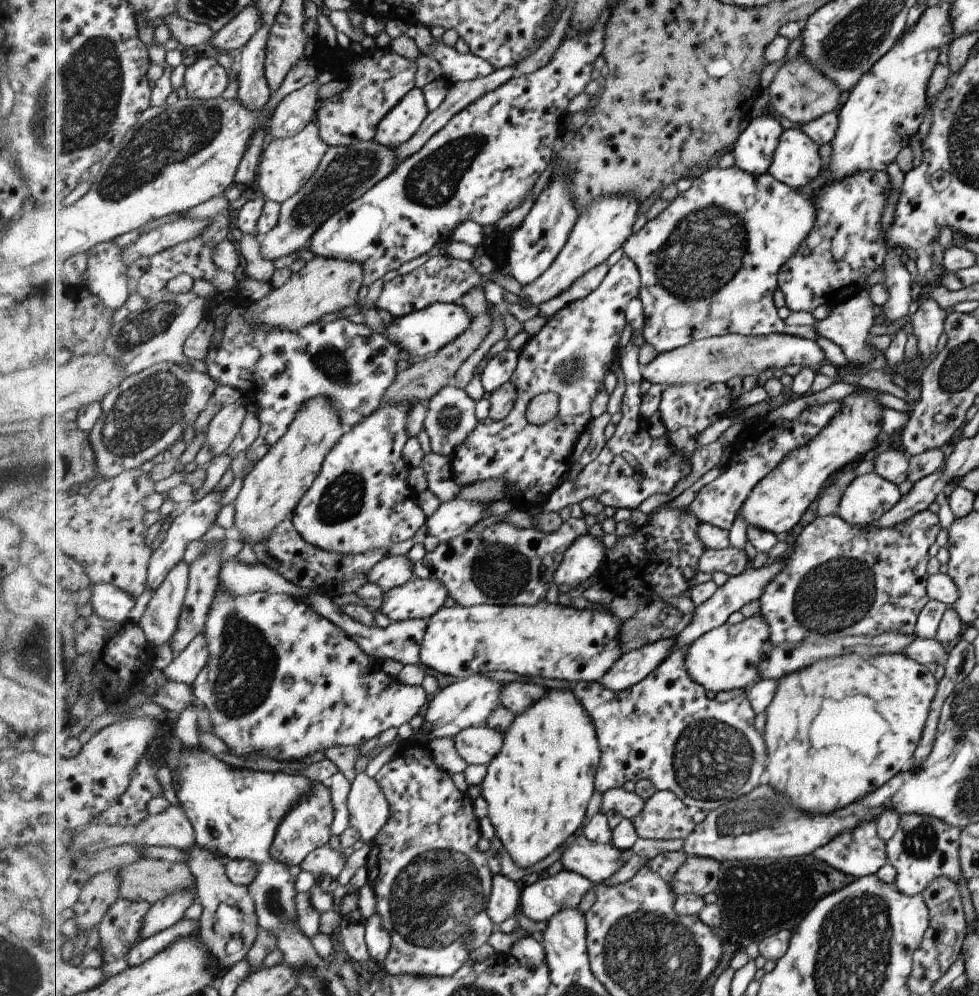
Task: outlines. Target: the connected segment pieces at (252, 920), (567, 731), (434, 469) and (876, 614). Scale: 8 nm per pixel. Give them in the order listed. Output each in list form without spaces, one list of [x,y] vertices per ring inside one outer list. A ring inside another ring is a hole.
[[[199,845],[190,850],[183,851],[187,858],[185,863],[194,874],[197,888],[197,901],[203,906],[199,918],[201,940],[213,954],[219,956],[223,969],[235,966],[237,962],[248,958],[249,951],[253,948],[261,928],[254,897],[247,885],[237,885],[229,878],[226,865],[220,862],[219,857]]]
[[[573,688],[547,689],[541,700],[515,716],[504,735],[501,752],[488,764],[481,794],[490,806],[490,822],[503,847],[511,854],[515,864],[531,868],[555,850],[563,848],[581,828],[596,791],[596,774],[602,757],[600,739],[592,715],[585,710]]]
[[[429,452],[423,459],[421,467],[423,467],[427,473],[428,488],[431,489],[443,503],[455,500],[459,494],[463,492],[463,486],[459,486],[459,484],[455,482],[451,457]]]
[[[928,509],[917,512],[909,518],[909,520],[903,520],[891,528],[877,528],[876,526],[851,526],[844,521],[844,519],[838,516],[816,516],[811,524],[808,524],[801,532],[801,536],[797,539],[797,542],[793,545],[791,554],[788,556],[787,566],[783,568],[783,572],[771,582],[771,586],[765,590],[765,594],[760,598],[761,613],[768,619],[770,626],[772,627],[772,642],[777,648],[785,648],[785,650],[791,650],[791,648],[797,648],[797,646],[805,646],[805,644],[821,644],[822,642],[833,642],[833,640],[839,640],[839,638],[845,638],[845,636],[867,636],[875,637],[881,633],[899,632],[899,634],[905,634],[905,636],[911,636],[914,634],[914,626],[916,623],[917,615],[921,610],[921,607],[928,601],[926,593],[926,578],[927,570],[925,564],[929,560],[927,556],[927,550],[929,546],[933,544],[937,532],[939,532],[939,521],[937,515],[931,513]]]

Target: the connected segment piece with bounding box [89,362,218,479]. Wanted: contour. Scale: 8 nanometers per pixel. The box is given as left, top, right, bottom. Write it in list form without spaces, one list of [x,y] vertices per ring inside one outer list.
[[[172,362],[155,364],[126,378],[117,390],[103,398],[103,416],[89,432],[97,452],[97,476],[110,479],[123,471],[141,468],[145,462],[155,461],[158,454],[167,453],[185,430],[193,428],[217,387],[216,380],[207,371],[187,370]]]

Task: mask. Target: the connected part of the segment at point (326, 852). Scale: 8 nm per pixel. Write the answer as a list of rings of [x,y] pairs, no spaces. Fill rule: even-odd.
[[[329,845],[319,847],[305,858],[300,865],[301,870],[310,872],[317,882],[321,881],[325,874],[338,879],[348,860],[343,851],[343,848],[333,850]]]

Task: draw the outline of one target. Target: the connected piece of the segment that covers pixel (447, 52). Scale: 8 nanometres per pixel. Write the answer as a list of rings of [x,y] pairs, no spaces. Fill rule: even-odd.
[[[419,23],[410,25],[405,34],[417,42],[423,55],[436,58],[443,66],[443,73],[454,82],[472,81],[496,71],[495,66],[487,60],[471,52],[466,55],[459,54],[457,48],[445,45],[441,39],[433,38],[428,26]]]

